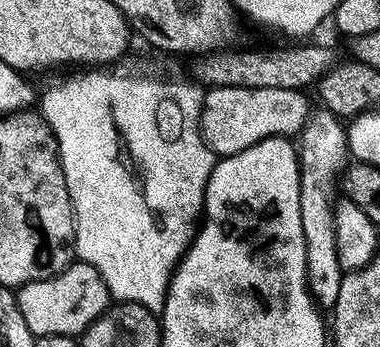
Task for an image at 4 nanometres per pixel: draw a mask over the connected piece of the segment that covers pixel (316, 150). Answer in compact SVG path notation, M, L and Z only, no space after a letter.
M324 107L314 108L310 112L299 134L301 190L296 190L295 195L299 199L299 215L303 219L303 239L307 247L307 279L314 301L325 311L332 310L335 299L339 299L343 276L335 247L333 210L339 193L339 178L351 157L346 134L346 126L330 109Z

